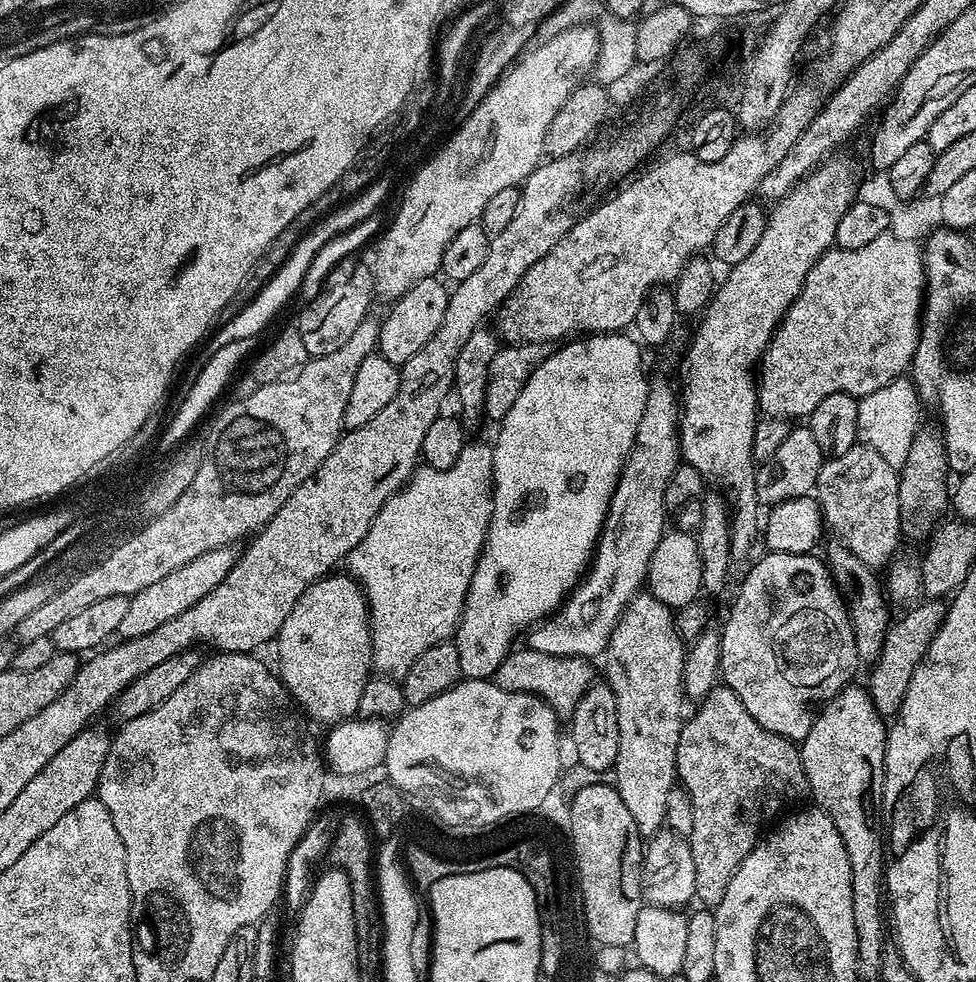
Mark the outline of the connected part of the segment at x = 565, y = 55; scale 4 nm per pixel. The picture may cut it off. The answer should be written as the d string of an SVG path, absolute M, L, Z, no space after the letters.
M581 22L556 36L547 37L540 42L544 44L537 48L529 47L482 98L474 112L452 132L449 138L452 144L420 174L402 208L395 210L392 225L385 227L375 241L374 292L377 297L385 296L388 302L395 302L399 296L406 294L406 290L410 290L410 286L414 286L414 282L422 282L422 278L427 276L436 276L440 272L446 246L454 242L458 230L466 230L466 226L477 223L482 210L486 210L486 202L490 202L498 190L523 185L525 178L542 163L546 156L546 130L550 130L554 114L562 110L562 104L566 98L570 98L574 89L585 83L587 76L584 75L587 72L589 75L595 69L600 53L600 33L590 25Z

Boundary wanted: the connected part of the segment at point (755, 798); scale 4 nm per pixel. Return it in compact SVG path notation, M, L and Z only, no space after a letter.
M727 686L711 688L697 708L700 709L692 717L689 715L680 729L676 775L694 806L694 830L690 843L694 854L695 899L704 903L701 905L715 906L722 902L722 894L726 894L726 886L730 886L730 878L734 878L738 866L742 866L746 854L750 854L756 841L761 839L764 823L775 821L791 800L805 795L808 783L799 747L754 722L734 690Z

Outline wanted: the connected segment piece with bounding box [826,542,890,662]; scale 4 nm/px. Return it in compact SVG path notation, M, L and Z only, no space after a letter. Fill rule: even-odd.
M833 542L828 548L826 563L832 570L832 579L836 581L840 596L844 600L844 607L848 610L850 626L854 630L856 649L861 661L871 662L878 658L882 650L882 642L886 642L890 615L885 591L875 576L877 574L871 567L858 560L844 543ZM885 600L885 601L884 601ZM888 603L888 604L887 604Z

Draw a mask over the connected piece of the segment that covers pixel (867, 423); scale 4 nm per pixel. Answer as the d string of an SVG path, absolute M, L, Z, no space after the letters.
M907 379L892 380L882 390L874 390L874 394L859 397L858 406L858 440L859 443L882 454L886 462L894 469L899 469L906 462L906 454L910 454L910 442L914 442L916 433L921 427L920 408L915 388Z

